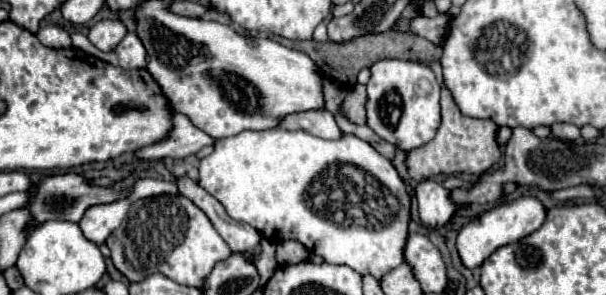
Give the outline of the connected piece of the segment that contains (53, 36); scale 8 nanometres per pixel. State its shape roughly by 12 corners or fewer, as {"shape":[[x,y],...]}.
{"shape":[[54,24],[36,32],[38,40],[50,48],[70,48],[70,34]]}

